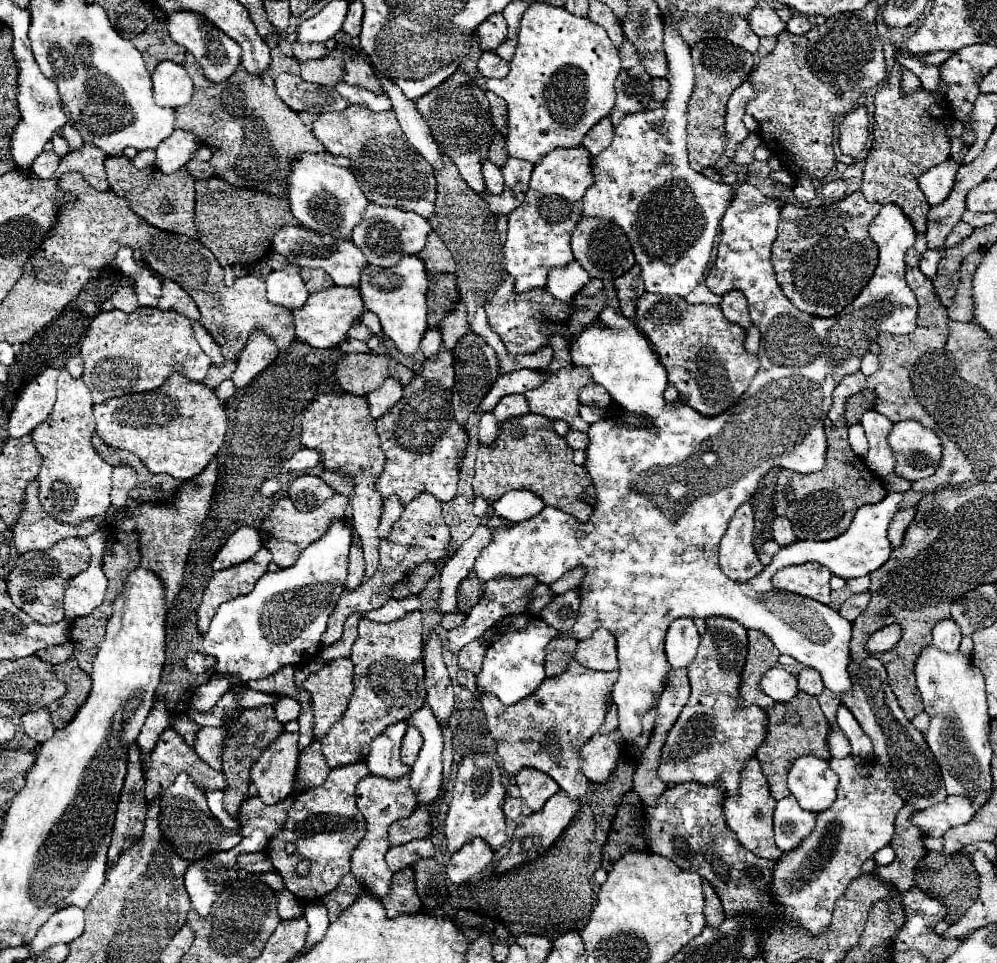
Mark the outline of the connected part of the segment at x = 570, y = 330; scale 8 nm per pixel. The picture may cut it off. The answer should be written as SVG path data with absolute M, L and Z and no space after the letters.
M508 275L504 279L504 283L496 289L494 297L484 305L486 313L488 313L488 323L490 327L502 337L506 349L510 353L534 353L536 349L548 345L548 337L550 335L564 335L568 339L568 343L576 341L582 325L592 323L600 309L608 305L606 303L606 295L598 293L594 297L584 297L584 295L576 295L570 303L560 303L556 301L548 289L534 289L528 293L514 293L514 279Z

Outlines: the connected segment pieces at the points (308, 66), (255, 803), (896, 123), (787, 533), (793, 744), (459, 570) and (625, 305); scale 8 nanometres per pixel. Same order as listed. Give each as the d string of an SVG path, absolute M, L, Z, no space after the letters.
M334 49L328 57L316 59L316 61L306 61L300 65L302 69L302 79L318 85L330 85L336 87L342 83L342 73L344 73L344 55Z
M292 795L276 805L264 805L258 797L248 797L240 805L238 813L242 837L250 835L254 829L262 829L268 835L268 839L272 839L276 833L282 831L290 807L292 807Z
M894 63L888 83L876 91L874 99L874 141L864 161L860 189L868 201L900 205L918 233L926 233L926 211L930 211L926 195L918 189L918 177L922 177L926 169L950 159L950 137L946 135L946 125L954 121L954 115L944 99L944 91L946 85L940 81L938 93L920 89L912 97L904 97L900 91L900 65Z
M778 517L772 525L772 537L774 541L780 545L780 547L786 547L786 545L792 545L796 543L796 537L794 537L794 531L792 531L792 525L786 517Z
M802 691L792 701L776 703L774 707L766 709L766 713L768 713L768 735L766 735L766 741L760 745L760 749L756 751L756 759L770 783L772 797L784 799L790 795L786 777L794 759L802 755L814 755L828 761L832 757L828 749L828 735L832 729L818 705L818 699Z
M478 525L472 537L464 541L464 545L446 561L440 573L440 595L436 601L438 613L456 611L458 585L474 569L474 561L478 559L480 551L490 543L492 535L494 535L494 529L490 529L488 525Z
M634 265L628 273L624 273L622 277L618 277L614 281L614 291L618 297L618 305L624 313L624 317L632 319L634 311L636 311L636 299L644 293L644 283L640 277L640 267Z

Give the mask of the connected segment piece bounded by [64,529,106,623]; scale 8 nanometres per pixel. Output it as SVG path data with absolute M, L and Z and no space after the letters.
M98 529L98 533L84 537L84 541L92 551L92 559L86 571L68 581L68 589L64 595L64 613L66 621L70 623L94 611L104 601L104 591L106 591L106 577L102 573L102 553L106 545L104 531Z

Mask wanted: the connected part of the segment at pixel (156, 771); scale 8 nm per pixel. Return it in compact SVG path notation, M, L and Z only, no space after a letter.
M172 727L166 729L158 737L158 741L154 745L154 751L146 753L144 757L146 757L146 761L144 761L144 779L146 779L146 799L148 801L154 801L156 797L160 797L174 783L176 775L184 773L184 771L194 781L194 785L198 785L198 789L204 789L204 793L208 793L208 791L224 791L226 789L226 777L220 771L214 771L210 765L206 765L194 753L194 749L190 749L184 743L182 735L178 735Z

